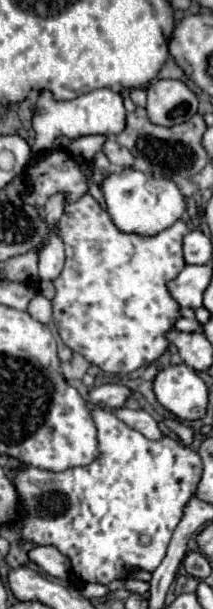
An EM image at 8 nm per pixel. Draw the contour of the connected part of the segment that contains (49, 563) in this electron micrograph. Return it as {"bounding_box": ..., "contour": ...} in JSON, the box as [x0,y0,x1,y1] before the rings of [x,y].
{"bounding_box":[27,546,71,580],"contour":[[[35,546],[27,556],[53,578],[67,580],[71,576],[71,562],[55,546]]]}

